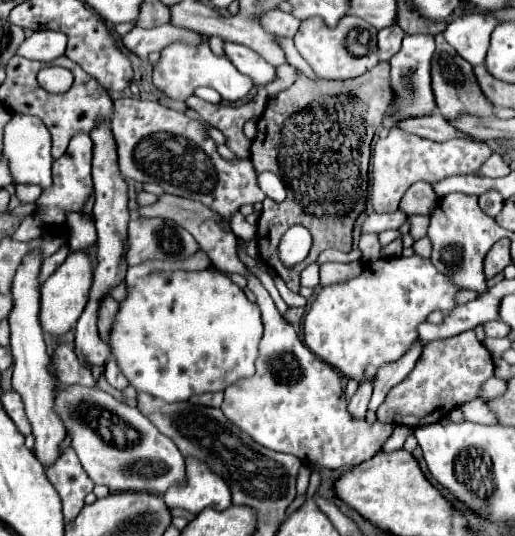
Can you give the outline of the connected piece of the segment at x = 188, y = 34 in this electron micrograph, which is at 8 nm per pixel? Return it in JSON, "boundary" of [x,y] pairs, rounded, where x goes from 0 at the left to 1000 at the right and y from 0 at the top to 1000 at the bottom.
{"boundary":[[[324,43],[320,50],[297,50],[297,54],[278,54],[270,47],[262,47],[250,62],[243,62],[235,69],[239,88],[266,103],[270,110],[282,110],[289,99],[297,95],[313,95],[320,91],[328,80],[336,76],[359,76],[359,80],[386,80],[390,69],[375,58],[359,58],[359,54],[344,54],[340,47]]]}

